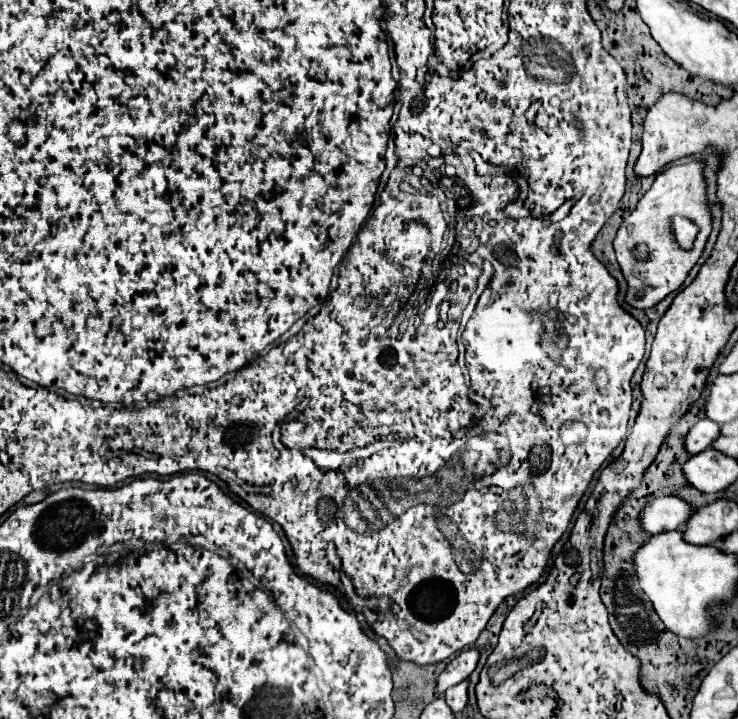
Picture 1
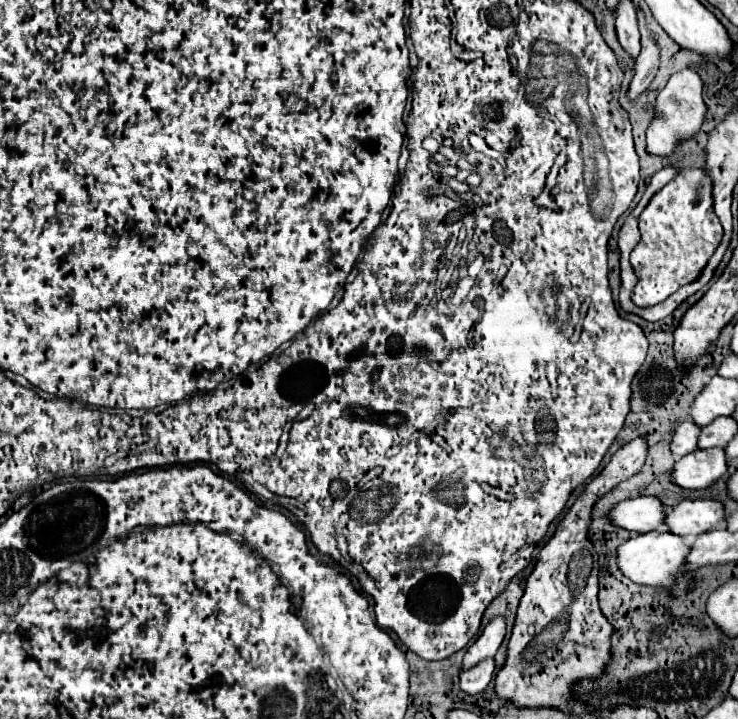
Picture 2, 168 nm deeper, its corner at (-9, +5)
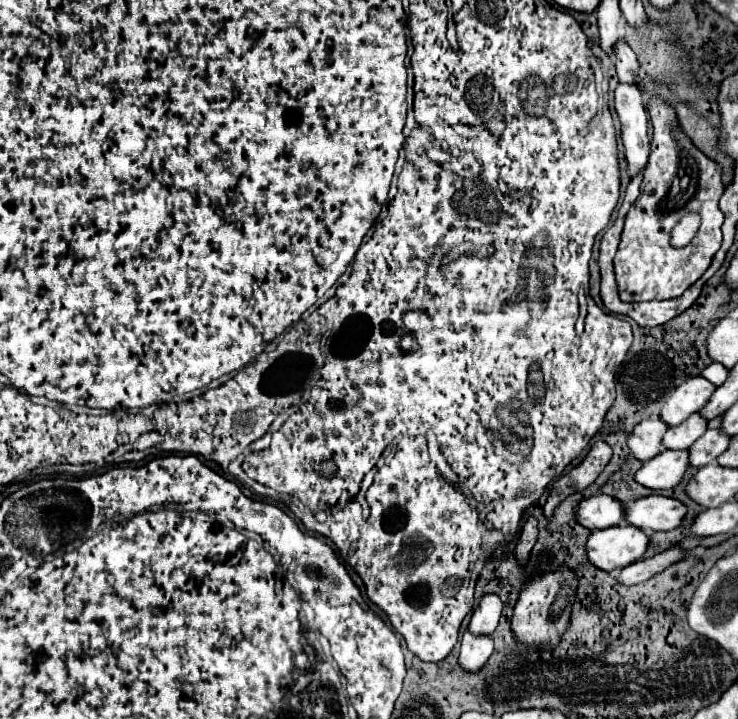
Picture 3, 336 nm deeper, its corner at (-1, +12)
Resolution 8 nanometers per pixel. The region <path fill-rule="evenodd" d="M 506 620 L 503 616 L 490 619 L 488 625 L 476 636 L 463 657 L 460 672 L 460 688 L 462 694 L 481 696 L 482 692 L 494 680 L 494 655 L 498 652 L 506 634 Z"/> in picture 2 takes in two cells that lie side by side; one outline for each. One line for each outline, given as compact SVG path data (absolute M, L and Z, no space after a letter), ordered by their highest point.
M503 616L490 619L488 625L476 636L475 643L471 644L463 657L462 671L467 671L477 666L485 659L493 658L498 652L506 634L506 620Z
M493 658L477 663L476 667L460 672L460 688L462 694L481 696L482 692L494 680L495 661Z

